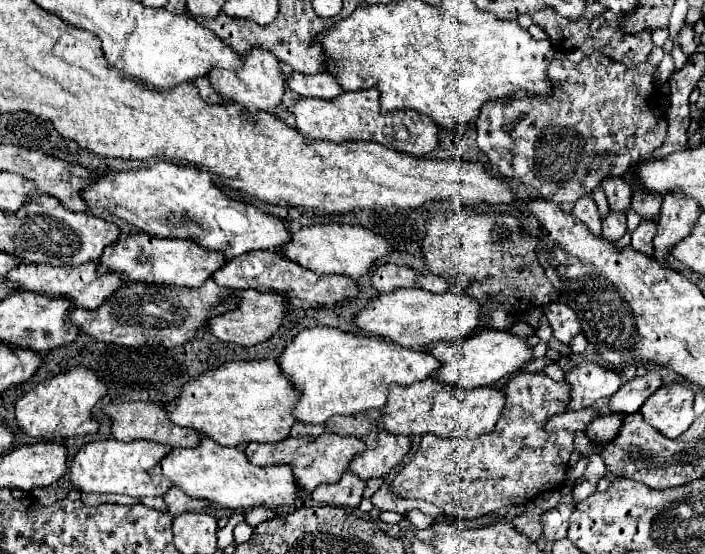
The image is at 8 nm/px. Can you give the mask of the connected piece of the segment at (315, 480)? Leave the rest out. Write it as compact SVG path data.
M324 432L322 436L314 438L314 440L306 440L306 438L288 438L288 440L280 440L276 444L254 444L250 442L244 450L244 454L248 456L248 460L256 466L271 466L276 464L290 464L294 470L294 478L296 478L296 486L302 494L312 494L320 484L326 482L338 482L340 476L344 474L344 470L348 468L348 462L362 452L366 446L362 440L354 438L354 436L338 436L338 434L328 434Z

